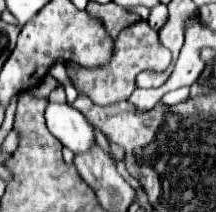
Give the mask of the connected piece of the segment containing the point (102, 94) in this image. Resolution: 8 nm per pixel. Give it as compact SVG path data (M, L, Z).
M139 20L137 24L131 24L129 28L125 28L121 32L121 36L115 40L115 52L113 58L107 66L103 68L85 68L79 66L75 62L67 62L69 66L69 76L75 82L77 90L83 90L85 94L89 94L91 86L94 86L94 103L107 106L119 100L127 100L133 90L137 90L137 74L143 70L165 70L171 64L171 52L165 50L165 46L161 46L159 38L157 38L157 30L153 30L147 20Z

